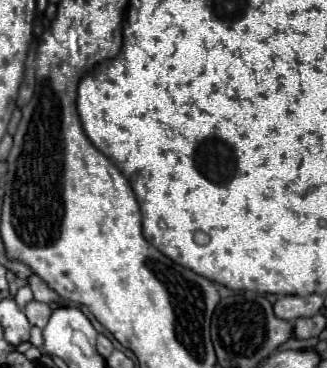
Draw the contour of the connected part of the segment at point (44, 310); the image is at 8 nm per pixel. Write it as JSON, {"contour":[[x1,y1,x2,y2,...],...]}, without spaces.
{"contour":[[31,301,25,305,25,315,29,319,31,325,37,325,37,327,45,327,49,317,51,317,53,309,47,305,47,303,39,303,39,301]]}

